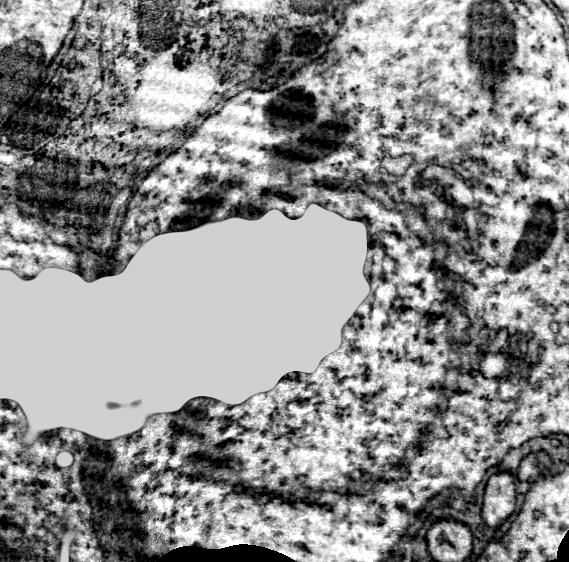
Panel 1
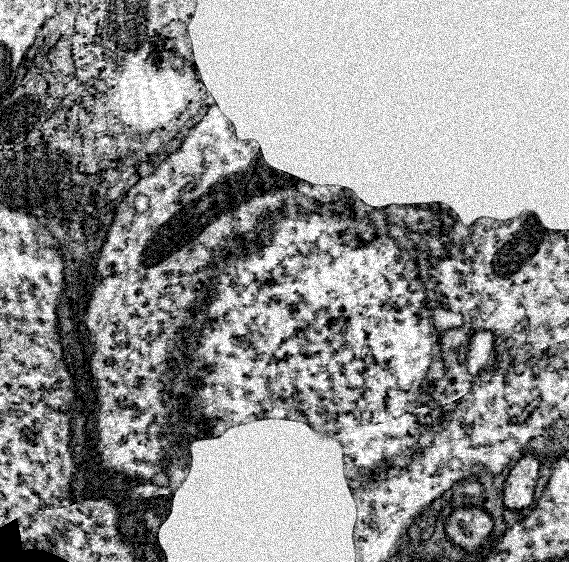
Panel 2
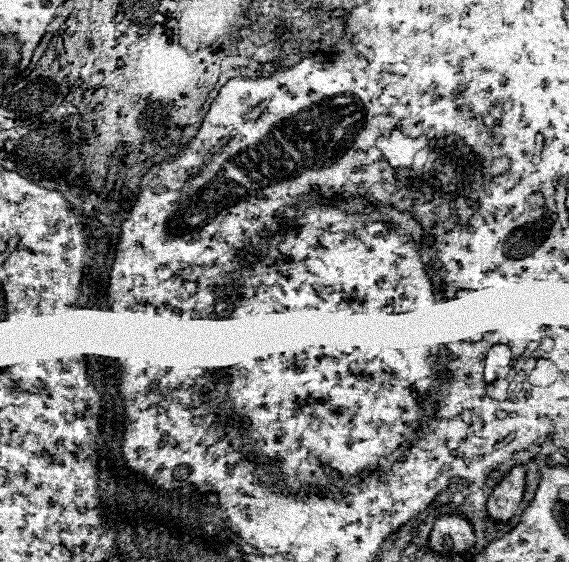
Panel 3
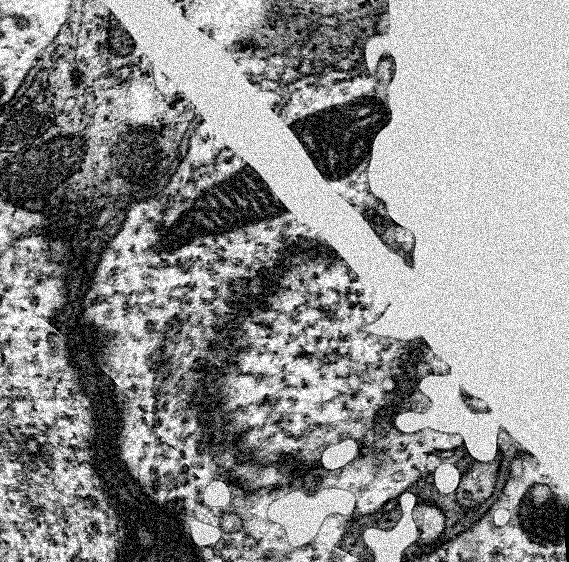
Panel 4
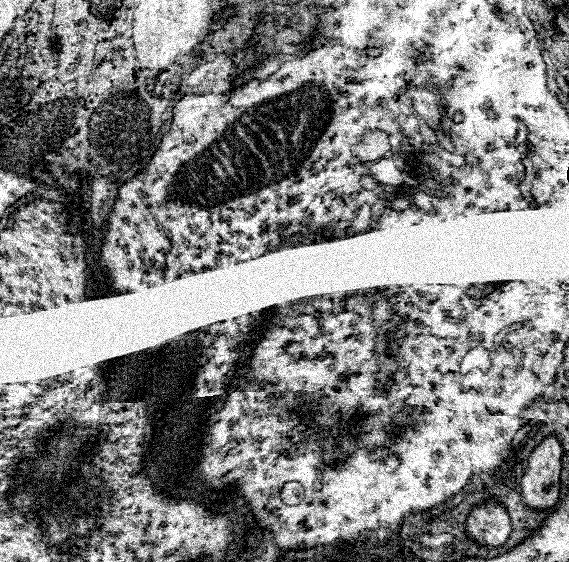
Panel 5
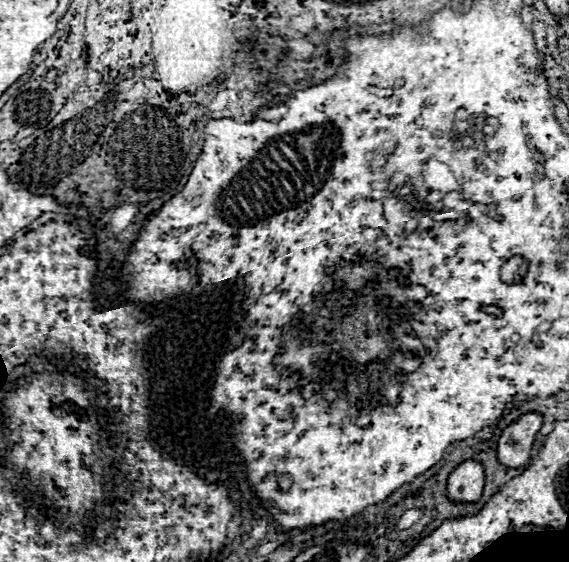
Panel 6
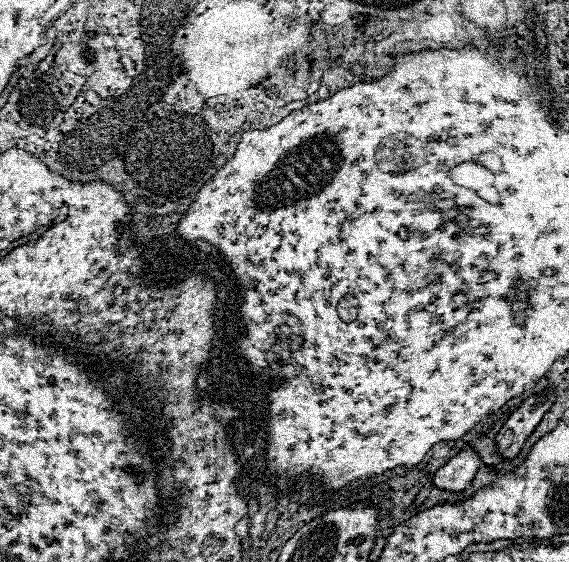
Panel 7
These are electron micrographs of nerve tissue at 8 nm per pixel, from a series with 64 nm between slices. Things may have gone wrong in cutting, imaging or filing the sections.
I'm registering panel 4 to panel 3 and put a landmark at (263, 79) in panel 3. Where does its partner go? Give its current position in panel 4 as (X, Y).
(279, 81)

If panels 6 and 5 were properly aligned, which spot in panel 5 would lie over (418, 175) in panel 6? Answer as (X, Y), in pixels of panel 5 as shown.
(409, 144)

